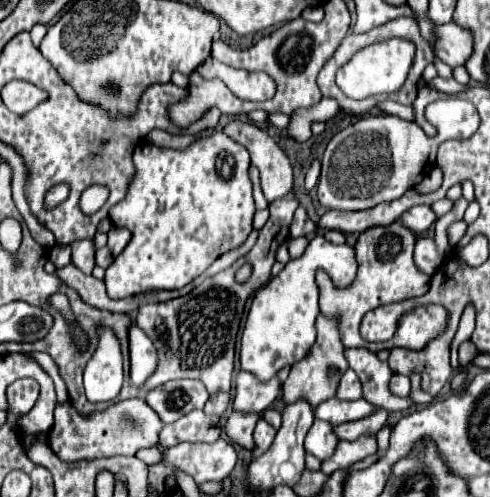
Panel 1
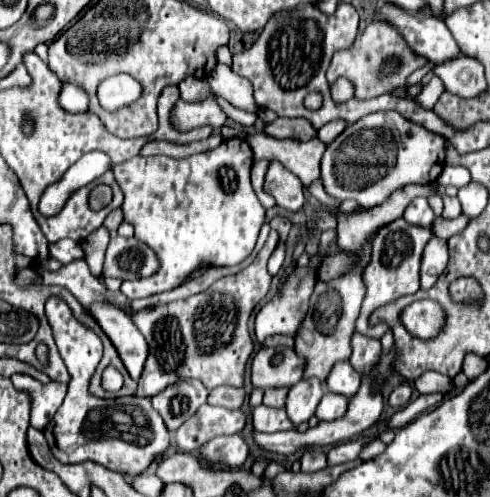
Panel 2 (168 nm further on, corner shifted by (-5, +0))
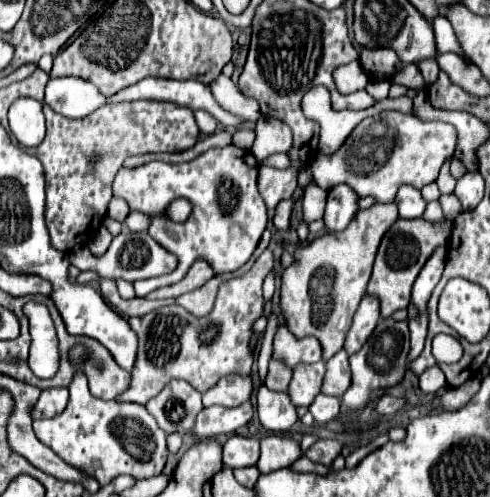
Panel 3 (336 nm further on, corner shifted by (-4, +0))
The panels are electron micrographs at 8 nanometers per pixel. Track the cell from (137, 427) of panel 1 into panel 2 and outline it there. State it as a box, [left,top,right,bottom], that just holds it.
[45,295,171,475]

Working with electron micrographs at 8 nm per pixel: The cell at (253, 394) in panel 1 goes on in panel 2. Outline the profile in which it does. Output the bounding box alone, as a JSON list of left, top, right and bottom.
[251,347,305,391]

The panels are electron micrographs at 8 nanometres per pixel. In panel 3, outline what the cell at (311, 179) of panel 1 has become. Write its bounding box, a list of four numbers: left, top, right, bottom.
[252,117,292,163]

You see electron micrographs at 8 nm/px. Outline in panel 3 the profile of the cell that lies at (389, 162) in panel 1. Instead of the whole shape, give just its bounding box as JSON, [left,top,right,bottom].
[310,111,456,203]

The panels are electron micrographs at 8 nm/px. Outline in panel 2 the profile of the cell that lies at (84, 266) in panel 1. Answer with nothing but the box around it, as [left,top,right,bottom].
[83,227,109,277]

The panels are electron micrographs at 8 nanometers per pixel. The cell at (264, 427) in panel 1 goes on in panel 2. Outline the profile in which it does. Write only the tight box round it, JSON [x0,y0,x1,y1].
[253,405,291,433]

